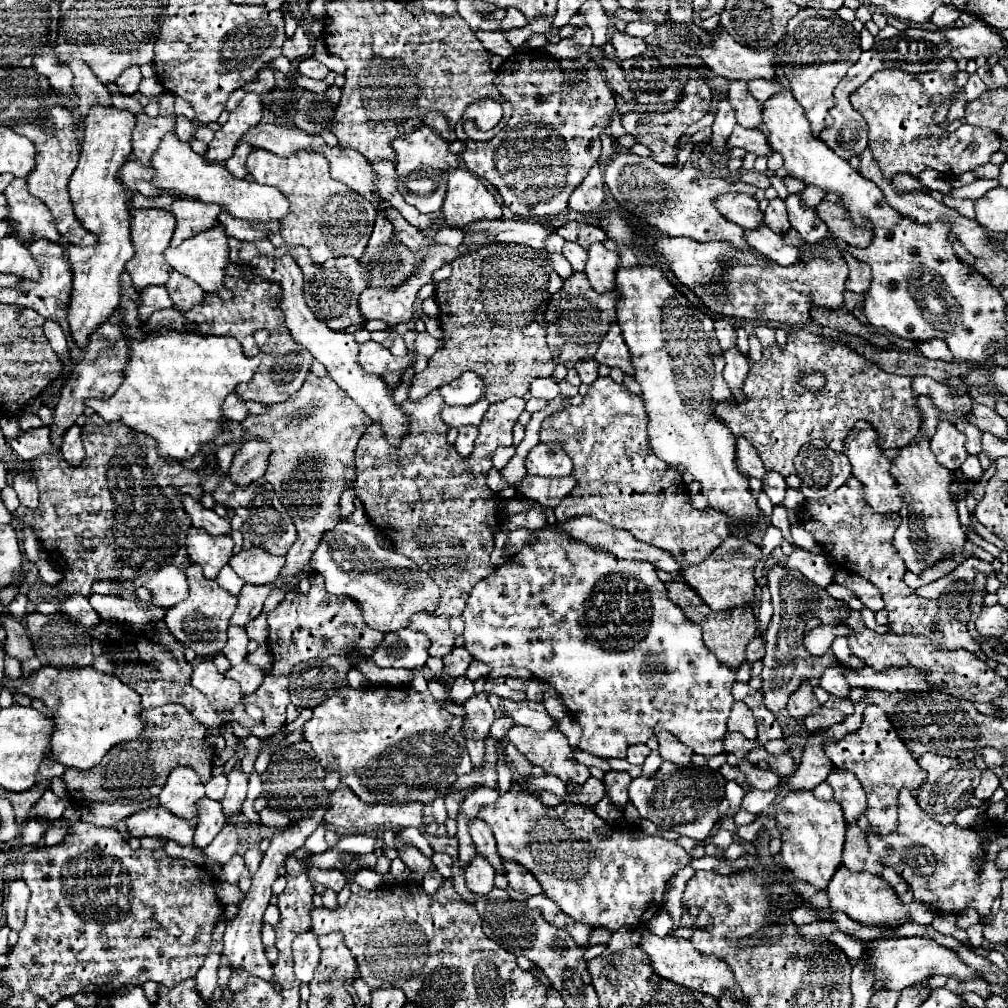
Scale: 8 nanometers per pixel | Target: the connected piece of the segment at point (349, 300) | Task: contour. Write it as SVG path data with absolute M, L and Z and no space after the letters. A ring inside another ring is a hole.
M337 257L337 259L329 259L323 265L315 265L315 263L303 263L301 265L303 275L305 275L305 293L309 307L313 309L315 317L319 321L323 321L329 329L335 331L343 331L351 325L363 325L365 317L359 313L359 295L363 293L363 289L369 287L369 267L363 265L359 259L353 257Z

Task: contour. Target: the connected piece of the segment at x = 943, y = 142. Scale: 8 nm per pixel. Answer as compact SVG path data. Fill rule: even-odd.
M883 69L851 95L851 105L869 125L869 147L873 159L879 163L887 179L895 173L911 173L917 177L927 167L947 177L957 177L965 171L973 171L977 165L989 163L991 155L999 151L1001 139L991 129L983 129L981 135L979 127L961 125L947 137L935 133L939 125L933 123L931 115L937 105L953 95L953 75L955 73L949 71L905 73L901 69Z

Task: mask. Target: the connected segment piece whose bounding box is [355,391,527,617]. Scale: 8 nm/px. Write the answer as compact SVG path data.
M431 391L419 401L403 403L411 421L409 435L403 437L399 449L385 441L379 423L373 423L359 439L355 449L355 495L361 499L369 521L387 533L393 547L447 547L447 557L423 561L433 567L429 573L441 587L437 615L461 615L473 585L495 569L489 555L493 551L499 509L495 493L485 485L485 475L491 469L493 451L513 445L513 425L525 403L525 399L509 397L491 405L479 425L475 449L467 459L459 457L455 447L449 447L445 439L449 429L441 421L443 397L439 391Z

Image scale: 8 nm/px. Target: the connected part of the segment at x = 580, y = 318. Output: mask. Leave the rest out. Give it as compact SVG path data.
M575 273L565 281L559 293L555 293L547 305L547 343L553 353L553 359L567 369L571 369L579 359L591 359L597 351L599 341L603 341L611 323L617 321L615 303L619 299L617 291L597 293L591 289L585 273Z

